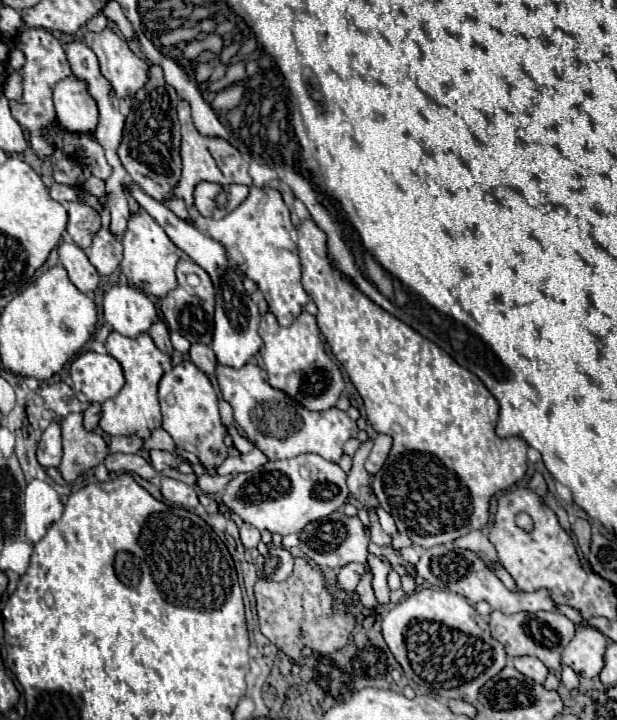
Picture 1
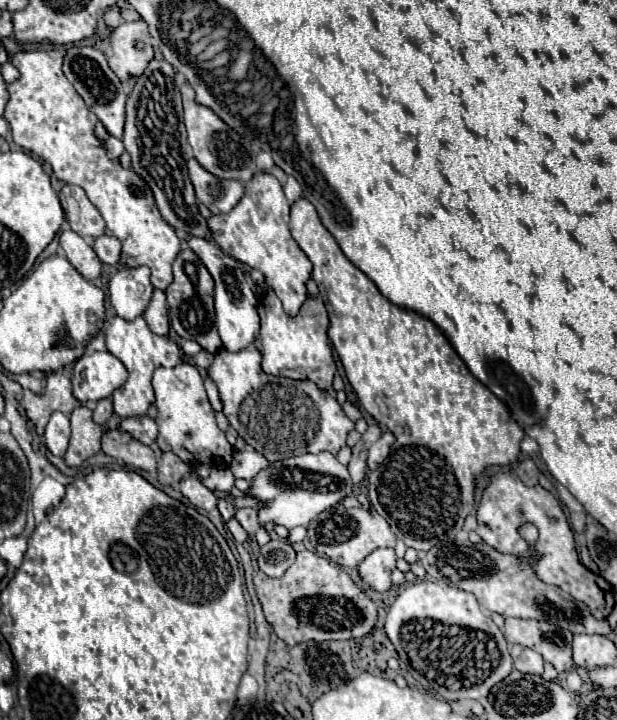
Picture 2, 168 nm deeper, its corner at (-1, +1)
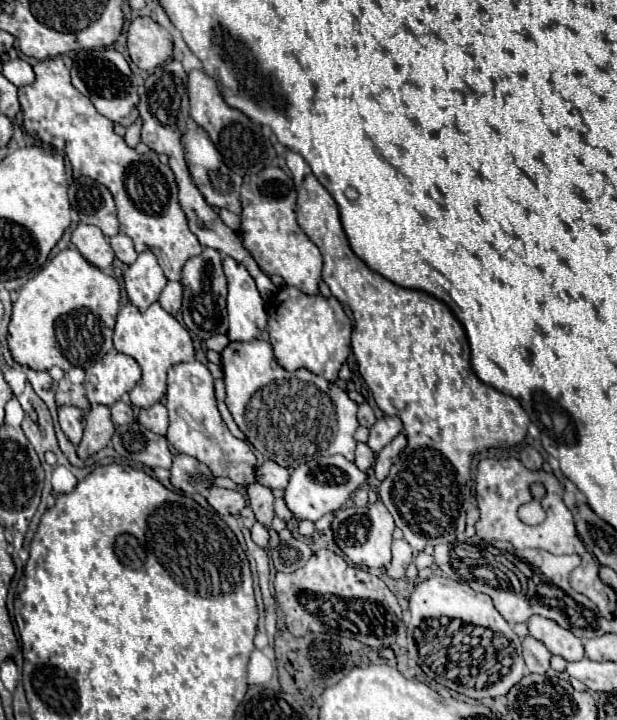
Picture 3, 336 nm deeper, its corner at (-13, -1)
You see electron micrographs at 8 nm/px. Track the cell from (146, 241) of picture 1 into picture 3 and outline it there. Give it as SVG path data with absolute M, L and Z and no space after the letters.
M57 56L33 66L35 82L19 88L19 102L23 110L23 126L29 134L35 134L42 143L62 150L67 154L73 176L89 176L107 186L115 198L119 230L125 232L137 252L151 248L159 258L167 280L181 280L183 264L201 254L201 244L187 226L177 198L177 182L167 164L159 162L157 152L137 154L125 140L115 134L113 122L99 114L89 98L73 88L69 70L71 58Z

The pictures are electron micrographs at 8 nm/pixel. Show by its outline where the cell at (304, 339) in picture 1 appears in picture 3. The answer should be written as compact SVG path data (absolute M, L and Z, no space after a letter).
M283 286L267 302L267 314L269 342L275 350L277 362L285 370L293 372L297 368L307 368L329 382L337 380L339 368L351 352L351 322L339 300L323 298L321 294L307 296L293 286Z

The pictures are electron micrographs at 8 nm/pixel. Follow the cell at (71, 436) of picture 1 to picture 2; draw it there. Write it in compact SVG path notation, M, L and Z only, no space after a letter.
M79 406L71 412L71 438L65 452L65 464L71 468L81 466L87 458L101 450L103 428L91 420L91 410Z

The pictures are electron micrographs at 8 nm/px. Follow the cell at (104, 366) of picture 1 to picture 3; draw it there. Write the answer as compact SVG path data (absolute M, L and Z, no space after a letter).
M112 349L87 370L87 398L91 404L115 404L123 394L131 392L141 378L135 358Z

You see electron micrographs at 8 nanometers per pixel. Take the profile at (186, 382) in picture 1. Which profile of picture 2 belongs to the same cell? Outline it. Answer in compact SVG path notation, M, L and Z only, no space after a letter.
M181 362L173 368L157 368L153 374L155 388L155 406L157 406L157 426L159 438L157 444L163 452L177 454L187 464L211 464L217 468L225 468L231 464L235 448L227 442L225 432L219 430L215 420L215 410L211 408L203 378L197 366Z

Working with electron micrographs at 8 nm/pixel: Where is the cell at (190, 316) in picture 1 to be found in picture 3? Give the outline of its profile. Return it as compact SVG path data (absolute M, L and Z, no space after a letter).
M205 248L199 256L189 258L183 266L183 322L185 326L197 334L199 338L207 340L215 334L227 332L227 308L225 308L225 296L227 296L227 280L223 274L223 262L221 254L215 248Z

